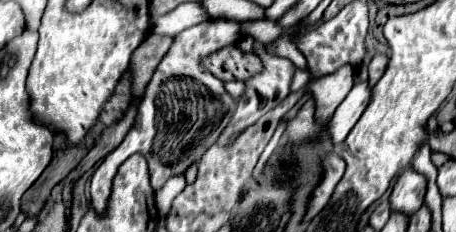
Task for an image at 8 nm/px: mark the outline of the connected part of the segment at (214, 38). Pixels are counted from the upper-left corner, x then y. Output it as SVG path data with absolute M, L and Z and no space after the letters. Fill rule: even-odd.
M225 18L209 20L177 34L177 40L173 42L171 50L161 60L151 82L145 88L133 128L129 130L121 146L105 156L91 178L91 206L97 214L105 214L117 168L131 154L143 154L147 158L151 184L155 190L159 190L169 180L169 176L185 174L187 168L199 162L201 156L219 140L225 124L229 124L229 116L233 116L237 100L229 96L221 80L213 78L211 72L205 72L205 68L201 68L201 60L221 48L237 44L239 40L241 22Z

